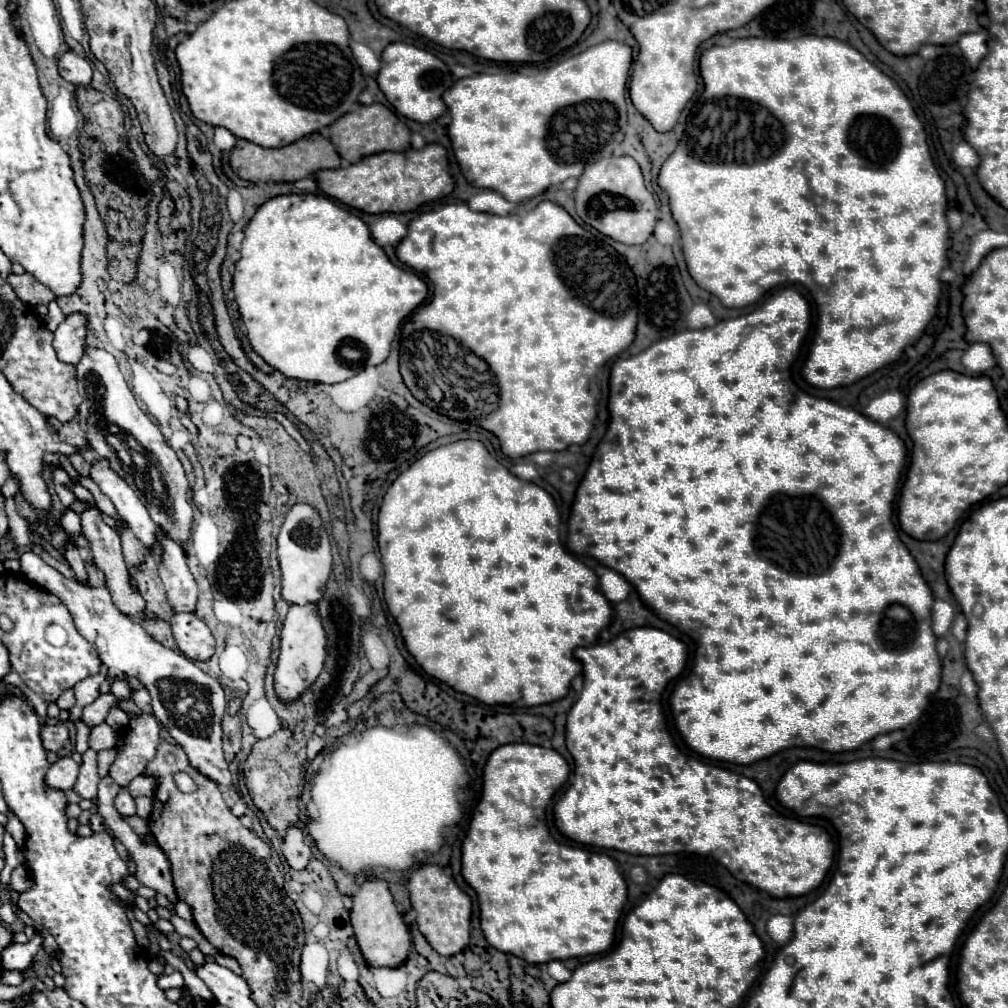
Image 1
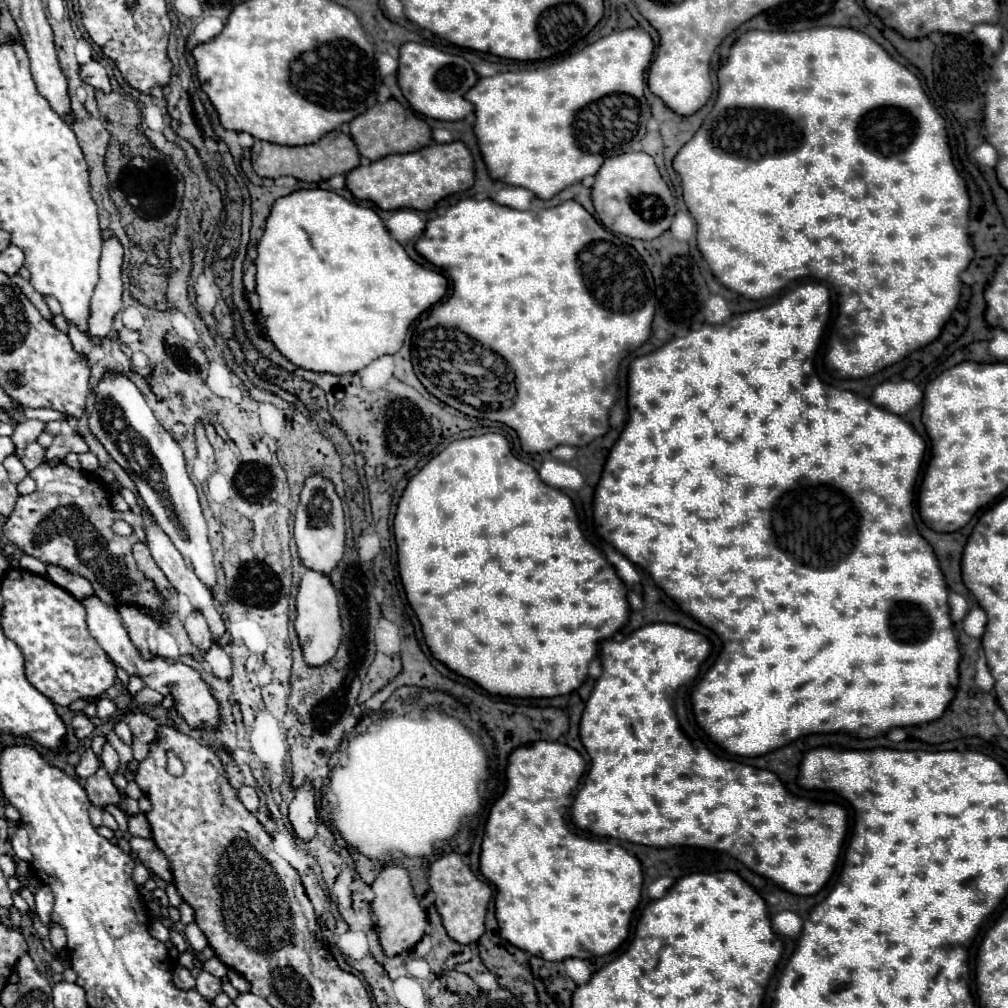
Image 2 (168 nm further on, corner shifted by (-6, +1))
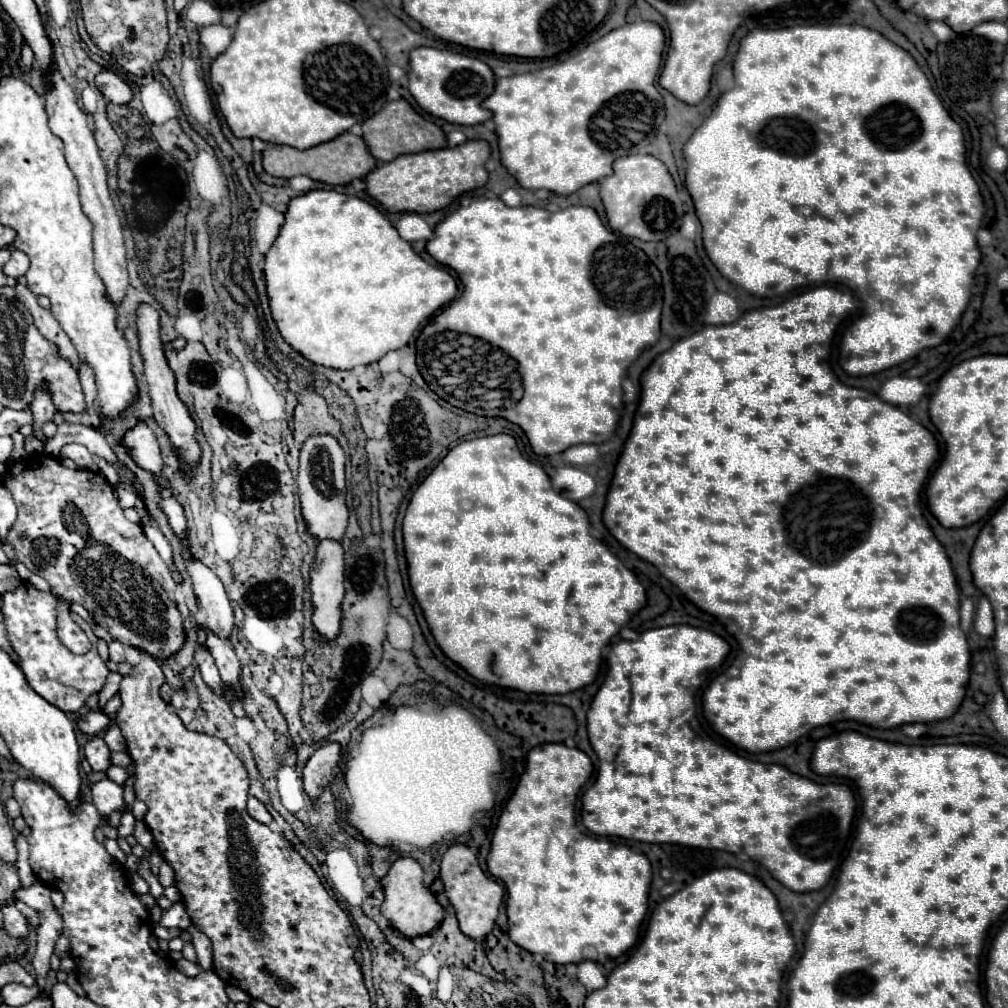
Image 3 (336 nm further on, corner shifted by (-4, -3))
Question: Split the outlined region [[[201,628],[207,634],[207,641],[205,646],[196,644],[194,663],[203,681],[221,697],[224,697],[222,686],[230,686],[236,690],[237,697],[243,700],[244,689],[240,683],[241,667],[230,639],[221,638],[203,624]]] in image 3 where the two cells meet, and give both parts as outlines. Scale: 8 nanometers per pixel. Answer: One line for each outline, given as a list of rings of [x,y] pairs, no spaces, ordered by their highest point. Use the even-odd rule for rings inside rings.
[[[203,624],[201,628],[207,634],[205,646],[209,650],[210,656],[213,656],[214,664],[218,668],[223,685],[232,687],[236,690],[237,697],[243,700],[244,689],[242,689],[240,683],[241,667],[230,639],[221,638],[221,636],[218,636],[213,630]]]
[[[196,644],[194,653],[194,663],[198,667],[201,677],[203,677],[203,681],[209,685],[217,695],[224,697],[221,675],[218,672],[217,666],[214,664],[213,656],[210,656],[207,647],[203,646],[203,644]]]

